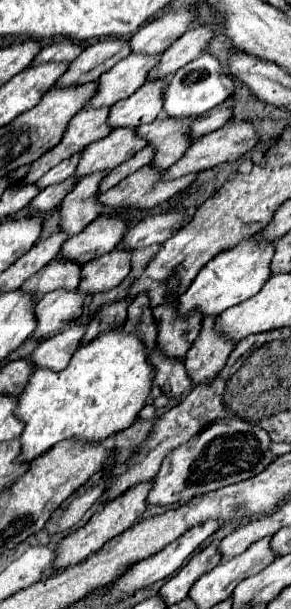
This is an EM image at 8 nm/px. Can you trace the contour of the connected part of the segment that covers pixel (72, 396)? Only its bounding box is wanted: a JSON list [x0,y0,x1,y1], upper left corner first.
[17,327,155,461]

